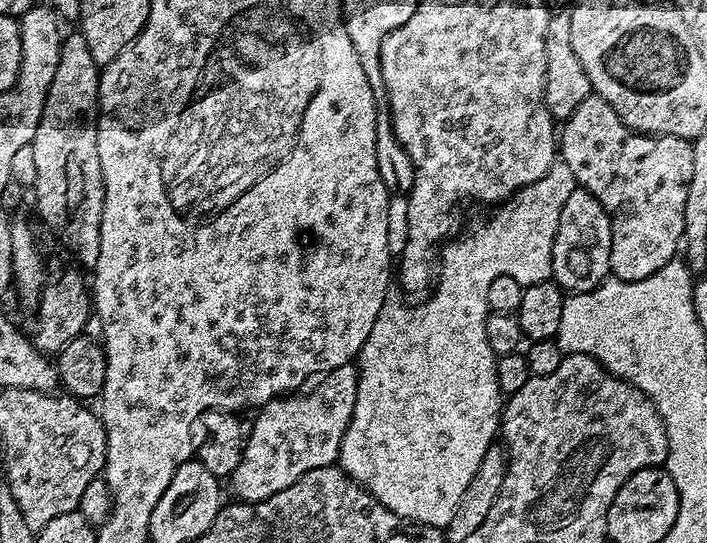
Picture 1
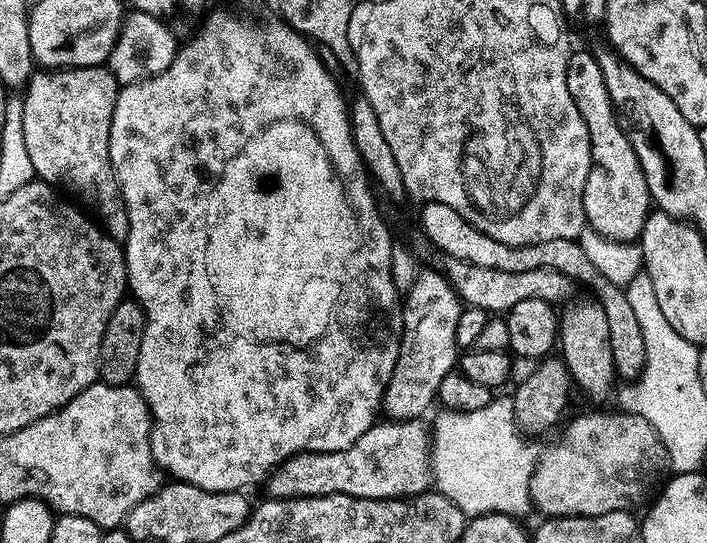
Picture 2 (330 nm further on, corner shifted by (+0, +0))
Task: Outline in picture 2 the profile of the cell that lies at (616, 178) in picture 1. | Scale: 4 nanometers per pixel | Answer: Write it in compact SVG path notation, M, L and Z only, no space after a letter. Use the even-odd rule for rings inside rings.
M573 51L568 60L566 86L570 90L570 98L574 98L574 106L578 106L586 122L592 147L592 165L584 191L584 219L587 227L623 244L639 241L646 226L646 218L654 208L652 195L646 186L642 166L634 154L634 146L628 140L628 133L616 119L610 94L606 90L606 78L602 78L602 70L591 51Z

